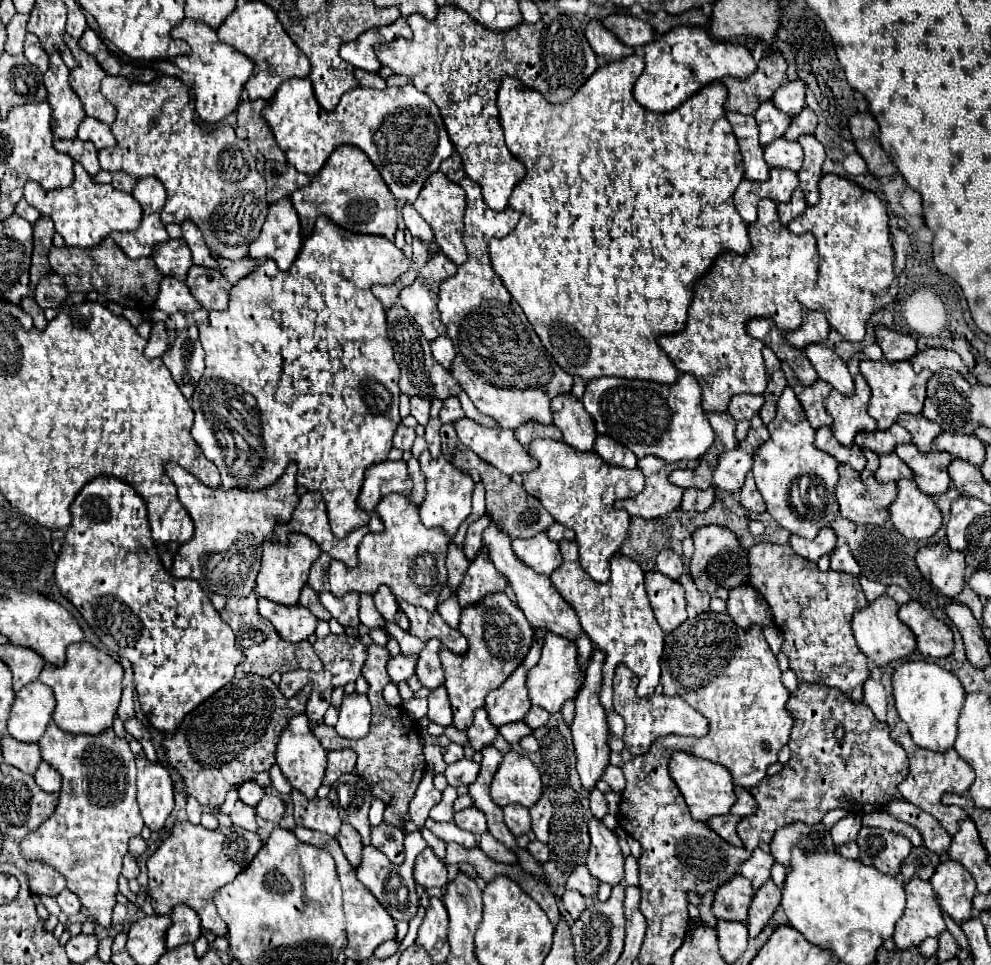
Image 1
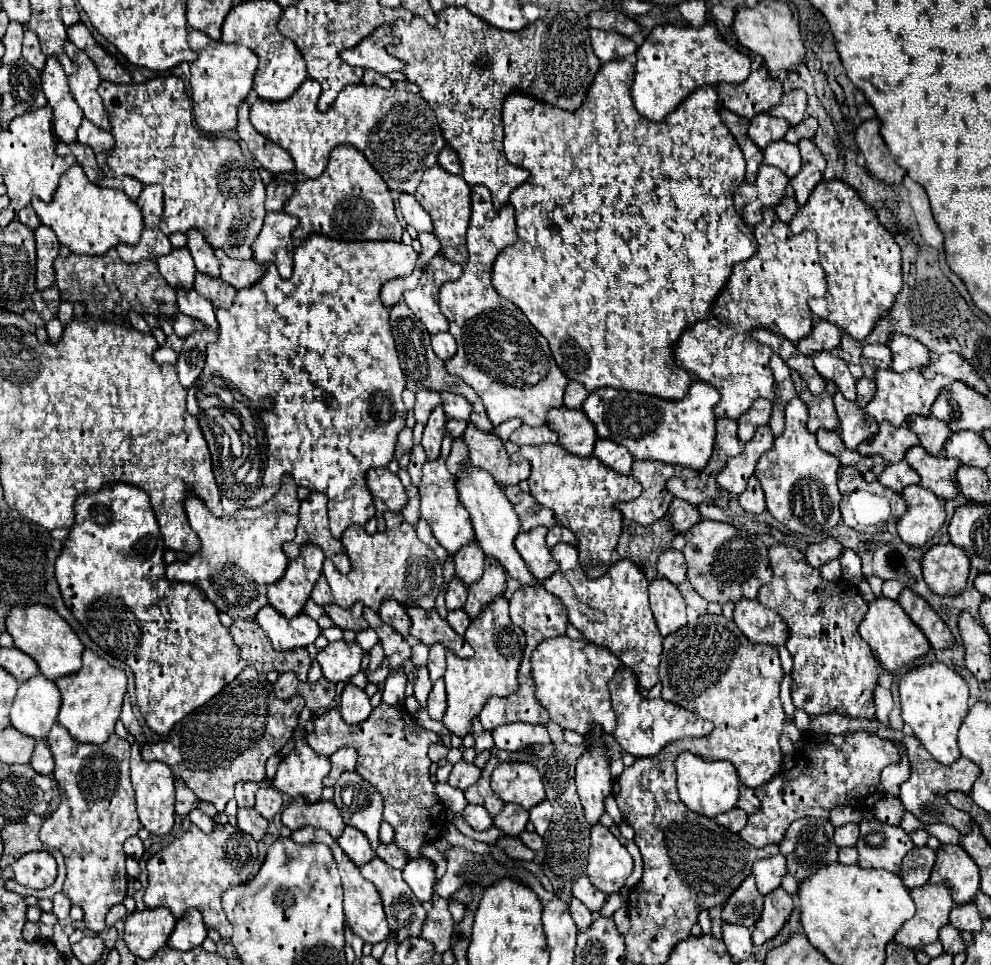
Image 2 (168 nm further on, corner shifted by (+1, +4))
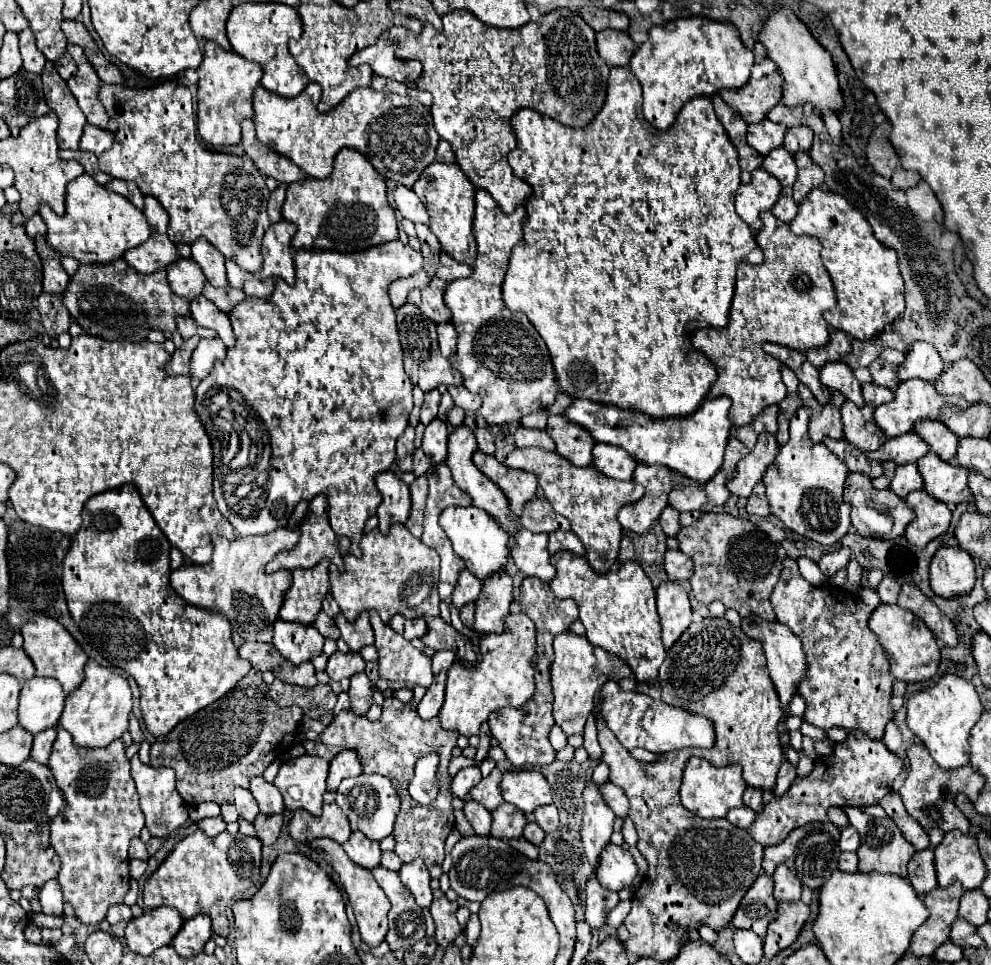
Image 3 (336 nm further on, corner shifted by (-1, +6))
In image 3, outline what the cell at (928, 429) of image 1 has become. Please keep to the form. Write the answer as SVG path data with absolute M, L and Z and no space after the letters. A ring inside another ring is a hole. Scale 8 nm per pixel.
M920 420L914 426L914 432L946 462L952 462L956 454L958 436L952 434L940 420Z

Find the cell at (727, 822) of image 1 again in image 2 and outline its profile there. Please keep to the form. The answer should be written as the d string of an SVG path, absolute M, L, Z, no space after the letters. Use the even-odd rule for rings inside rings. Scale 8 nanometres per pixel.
M734 808L734 810L718 816L716 822L718 822L720 826L732 830L732 832L740 832L740 830L746 826L746 822L748 822L748 814L742 812L742 808Z

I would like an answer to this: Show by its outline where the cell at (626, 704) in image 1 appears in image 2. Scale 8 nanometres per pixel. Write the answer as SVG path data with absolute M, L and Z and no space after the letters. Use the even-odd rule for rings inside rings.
M620 668L614 678L608 684L612 706L616 712L616 728L614 728L614 740L622 746L624 752L634 754L638 758L642 756L654 756L658 754L666 744L676 742L680 738L702 738L708 736L714 730L714 724L710 720L702 720L690 710L684 710L672 702L666 702L662 698L648 700L640 694L636 674L630 668Z

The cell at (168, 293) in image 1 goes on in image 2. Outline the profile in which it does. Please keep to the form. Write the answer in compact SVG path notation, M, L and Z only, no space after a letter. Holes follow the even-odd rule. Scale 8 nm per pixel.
M178 290L178 310L186 316L192 316L204 322L208 328L218 330L218 322L216 322L212 304L206 298L202 298L196 290Z

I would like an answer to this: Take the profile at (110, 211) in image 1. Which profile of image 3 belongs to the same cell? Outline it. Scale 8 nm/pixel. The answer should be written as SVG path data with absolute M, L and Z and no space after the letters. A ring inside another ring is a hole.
M80 174L68 182L64 216L58 216L48 204L40 204L38 214L48 226L46 240L50 246L84 264L108 264L120 258L126 250L146 242L152 234L152 226L146 222L142 210L138 210L122 194L100 186L96 180L92 180L90 174Z

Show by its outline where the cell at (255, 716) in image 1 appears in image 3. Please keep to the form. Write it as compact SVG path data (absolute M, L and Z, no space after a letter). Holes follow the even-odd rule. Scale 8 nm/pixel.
M246 676L220 700L180 722L170 734L158 738L150 748L150 764L156 768L174 768L176 790L188 804L206 800L232 804L234 788L248 788L250 780L262 776L280 752L294 742L302 716L300 706L278 706L260 676Z

